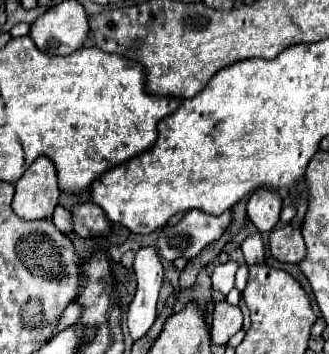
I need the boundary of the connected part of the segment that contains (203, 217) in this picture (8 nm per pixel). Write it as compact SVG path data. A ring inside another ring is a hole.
M187 211L177 225L165 225L157 235L157 251L163 259L193 259L205 245L217 241L231 223L231 211L209 215L203 211Z

